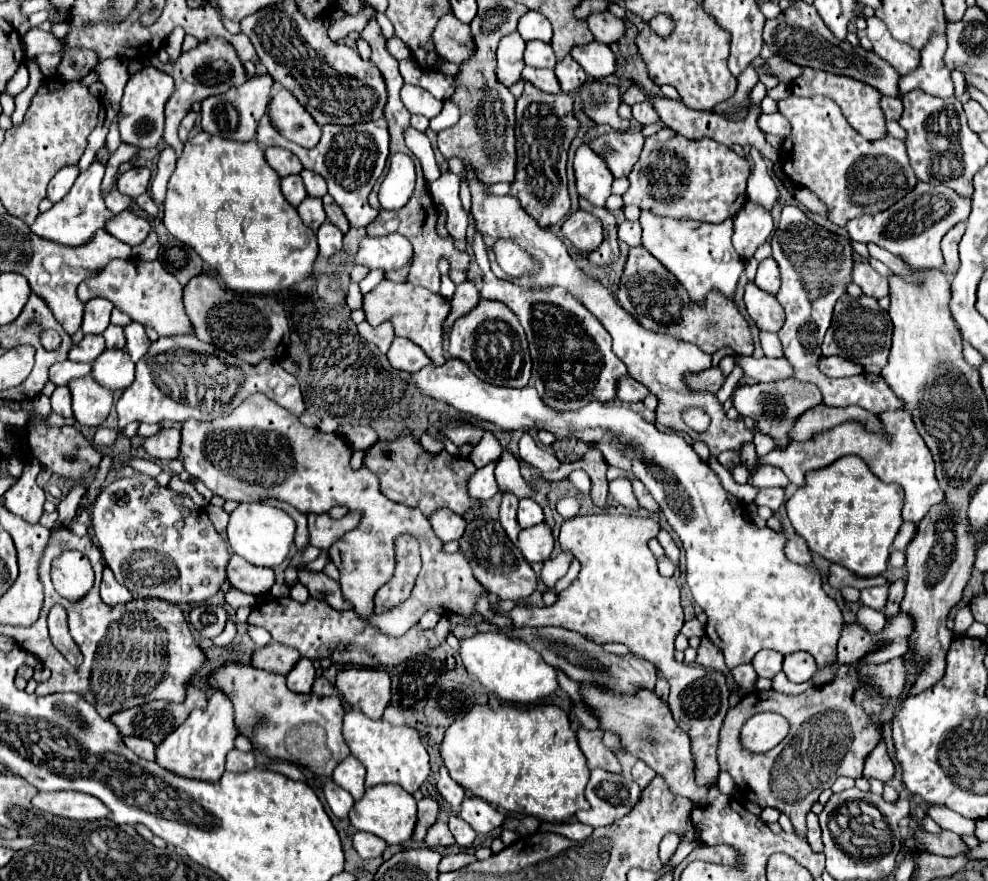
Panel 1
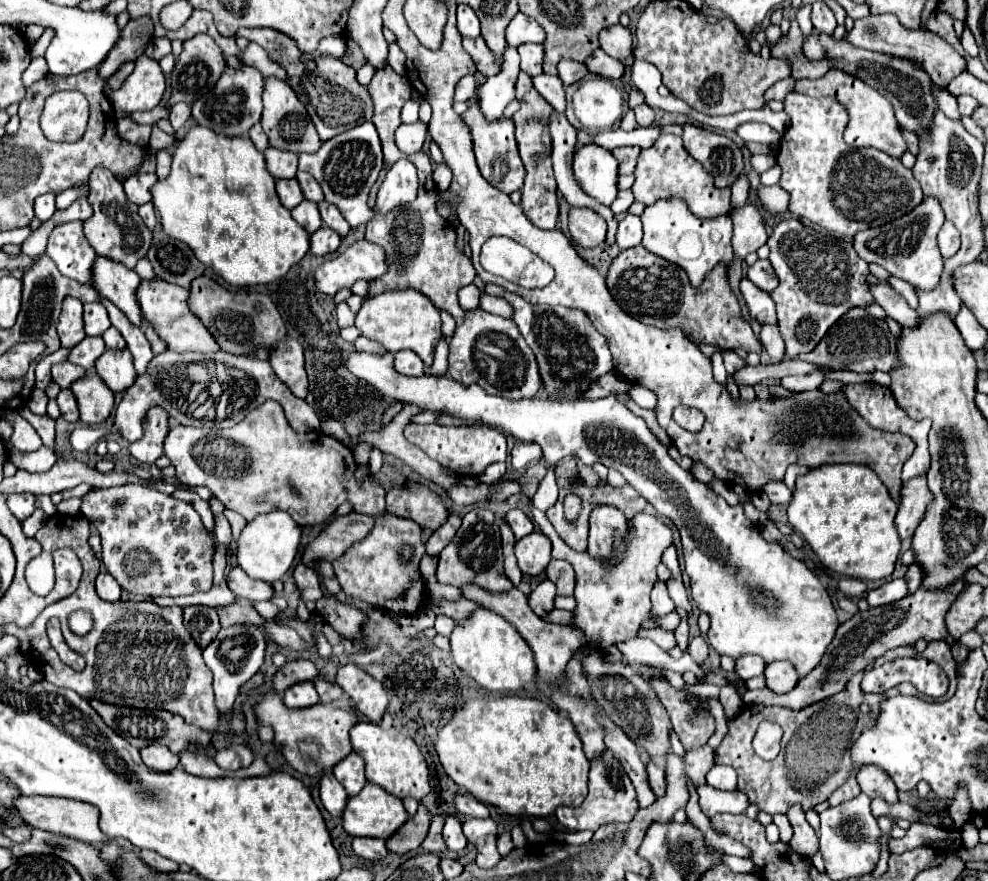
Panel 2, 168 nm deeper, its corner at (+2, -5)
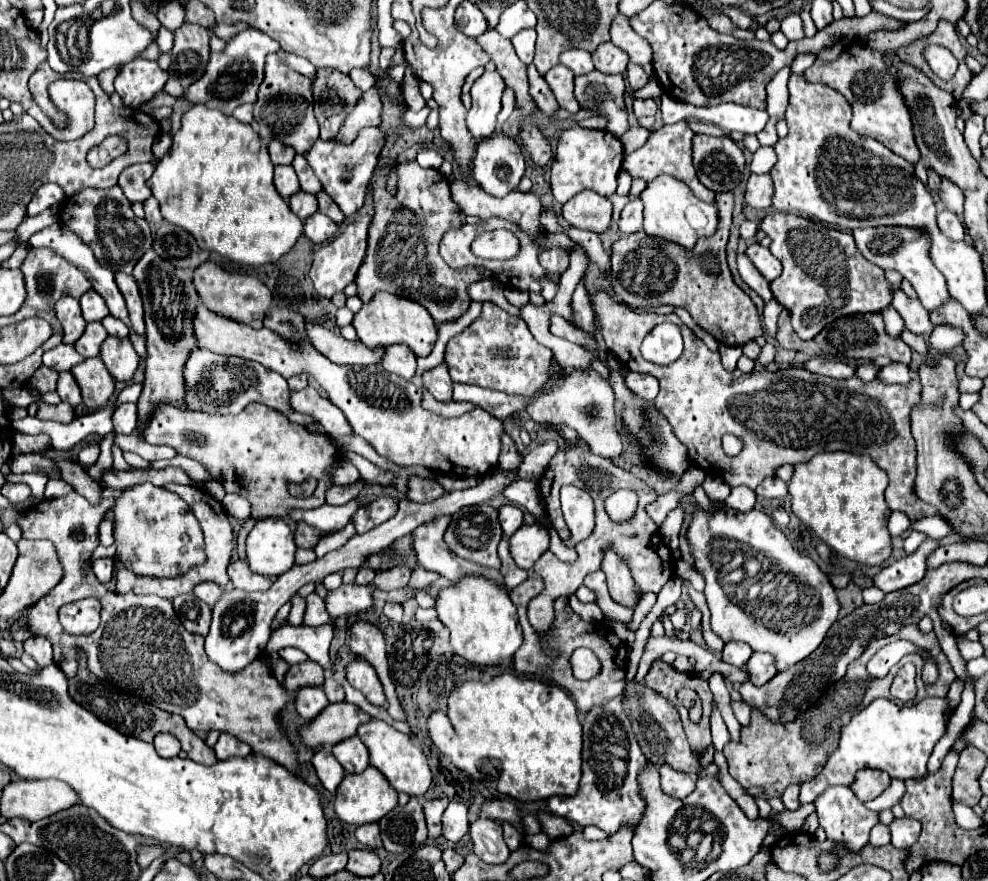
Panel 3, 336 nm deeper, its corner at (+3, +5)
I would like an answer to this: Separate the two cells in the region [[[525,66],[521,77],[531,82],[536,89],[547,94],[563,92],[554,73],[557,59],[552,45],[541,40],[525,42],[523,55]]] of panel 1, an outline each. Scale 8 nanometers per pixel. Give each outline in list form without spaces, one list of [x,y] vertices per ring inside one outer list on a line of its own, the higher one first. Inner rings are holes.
[[[541,40],[525,42],[523,60],[525,65],[541,69],[554,69],[557,63],[552,45]]]
[[[525,65],[521,77],[531,82],[536,89],[547,92],[547,94],[563,92],[553,69],[531,68]]]

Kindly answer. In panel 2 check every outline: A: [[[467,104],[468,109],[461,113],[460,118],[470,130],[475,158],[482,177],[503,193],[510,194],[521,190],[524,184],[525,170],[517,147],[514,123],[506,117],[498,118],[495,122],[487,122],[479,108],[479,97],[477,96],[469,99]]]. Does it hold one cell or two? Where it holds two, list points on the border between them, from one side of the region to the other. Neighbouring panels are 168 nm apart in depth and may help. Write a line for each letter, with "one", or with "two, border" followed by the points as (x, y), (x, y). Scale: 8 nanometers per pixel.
A: one

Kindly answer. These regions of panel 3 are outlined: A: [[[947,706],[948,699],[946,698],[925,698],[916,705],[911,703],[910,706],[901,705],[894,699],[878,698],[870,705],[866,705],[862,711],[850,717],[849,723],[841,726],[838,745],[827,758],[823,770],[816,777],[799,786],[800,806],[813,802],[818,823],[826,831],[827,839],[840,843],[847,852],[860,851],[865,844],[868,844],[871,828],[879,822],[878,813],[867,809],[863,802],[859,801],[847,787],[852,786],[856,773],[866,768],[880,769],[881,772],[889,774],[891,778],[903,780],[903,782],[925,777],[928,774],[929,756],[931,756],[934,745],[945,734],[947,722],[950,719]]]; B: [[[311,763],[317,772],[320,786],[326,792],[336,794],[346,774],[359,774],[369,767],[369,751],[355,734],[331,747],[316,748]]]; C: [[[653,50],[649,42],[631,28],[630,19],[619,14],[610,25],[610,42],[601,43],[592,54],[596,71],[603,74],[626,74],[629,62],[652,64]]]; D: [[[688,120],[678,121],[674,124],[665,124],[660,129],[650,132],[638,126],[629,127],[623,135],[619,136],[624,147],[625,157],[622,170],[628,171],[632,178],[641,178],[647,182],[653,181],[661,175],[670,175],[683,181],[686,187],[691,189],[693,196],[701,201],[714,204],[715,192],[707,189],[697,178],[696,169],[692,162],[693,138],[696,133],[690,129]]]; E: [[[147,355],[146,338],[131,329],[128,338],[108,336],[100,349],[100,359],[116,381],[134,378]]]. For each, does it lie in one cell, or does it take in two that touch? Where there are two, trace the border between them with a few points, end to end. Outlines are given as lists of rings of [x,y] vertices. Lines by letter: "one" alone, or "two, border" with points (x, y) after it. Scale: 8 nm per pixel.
A: two, border (846, 787), (840, 784), (830, 784), (811, 801)
B: two, border (331, 747), (332, 754), (346, 773)
C: two, border (610, 42), (618, 46), (628, 56), (630, 61)
D: two, border (650, 132), (641, 146), (626, 154)
E: two, border (129, 338), (135, 351), (141, 363)

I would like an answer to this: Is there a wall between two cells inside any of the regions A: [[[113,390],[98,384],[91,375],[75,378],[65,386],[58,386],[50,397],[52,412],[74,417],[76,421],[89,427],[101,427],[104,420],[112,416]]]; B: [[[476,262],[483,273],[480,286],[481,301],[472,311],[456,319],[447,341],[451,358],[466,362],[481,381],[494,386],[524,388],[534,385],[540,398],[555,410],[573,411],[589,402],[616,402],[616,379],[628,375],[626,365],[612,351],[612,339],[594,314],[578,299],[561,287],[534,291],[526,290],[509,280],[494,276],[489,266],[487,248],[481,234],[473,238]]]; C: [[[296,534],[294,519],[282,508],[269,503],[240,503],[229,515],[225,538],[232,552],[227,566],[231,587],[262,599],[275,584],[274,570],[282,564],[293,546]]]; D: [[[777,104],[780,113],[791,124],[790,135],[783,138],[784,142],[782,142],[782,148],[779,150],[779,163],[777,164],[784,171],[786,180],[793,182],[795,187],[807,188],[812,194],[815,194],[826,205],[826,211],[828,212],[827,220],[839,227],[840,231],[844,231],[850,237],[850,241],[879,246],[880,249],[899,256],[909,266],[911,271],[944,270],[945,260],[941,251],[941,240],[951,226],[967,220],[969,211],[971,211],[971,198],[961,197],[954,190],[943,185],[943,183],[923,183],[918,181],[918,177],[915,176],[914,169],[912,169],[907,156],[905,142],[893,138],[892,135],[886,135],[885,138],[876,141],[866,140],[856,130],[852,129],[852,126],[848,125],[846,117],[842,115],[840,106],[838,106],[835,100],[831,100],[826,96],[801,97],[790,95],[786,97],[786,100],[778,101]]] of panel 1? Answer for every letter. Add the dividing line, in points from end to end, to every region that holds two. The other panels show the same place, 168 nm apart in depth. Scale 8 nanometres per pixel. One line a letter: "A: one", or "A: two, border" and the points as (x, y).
A: two, border (67, 384), (71, 395), (73, 416)
B: two, border (481, 299), (501, 301), (517, 317), (526, 337), (532, 364), (530, 383)
C: two, border (232, 553), (235, 552), (252, 565), (273, 570)
D: two, border (919, 181), (913, 189), (886, 209), (852, 218), (844, 226), (844, 230)

